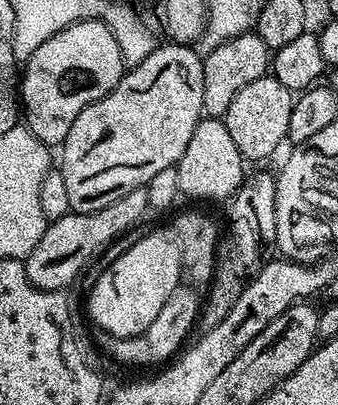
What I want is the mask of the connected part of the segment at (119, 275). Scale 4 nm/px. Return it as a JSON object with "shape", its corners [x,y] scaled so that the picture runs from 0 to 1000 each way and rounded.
{"shape":[[[497,575],[485,578],[441,578],[432,588],[408,593],[396,607],[382,607],[287,689],[275,696],[275,709],[263,716],[263,785],[290,807],[284,810],[302,825],[325,825],[334,835],[385,835],[388,830],[411,830],[435,810],[447,810],[447,790],[459,790],[459,780],[470,780],[470,768],[479,765],[482,751],[494,743],[494,731],[506,728],[506,721],[518,719],[518,706],[533,699],[536,677],[536,610]]]}

